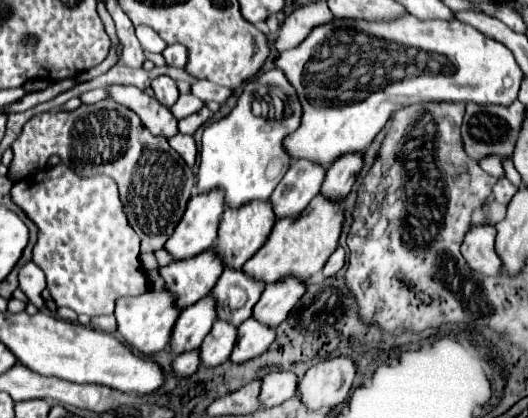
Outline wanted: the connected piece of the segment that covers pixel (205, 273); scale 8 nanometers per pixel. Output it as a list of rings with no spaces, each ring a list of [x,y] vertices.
[[[210,247],[208,251],[202,251],[202,255],[172,261],[168,267],[160,269],[160,275],[164,277],[168,291],[178,295],[176,303],[182,309],[212,291],[218,275],[222,275],[222,267],[224,263],[216,255],[216,249]]]

